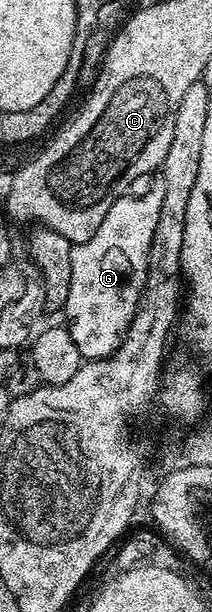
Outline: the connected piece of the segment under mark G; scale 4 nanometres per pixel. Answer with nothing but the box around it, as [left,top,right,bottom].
[65,177,165,360]

